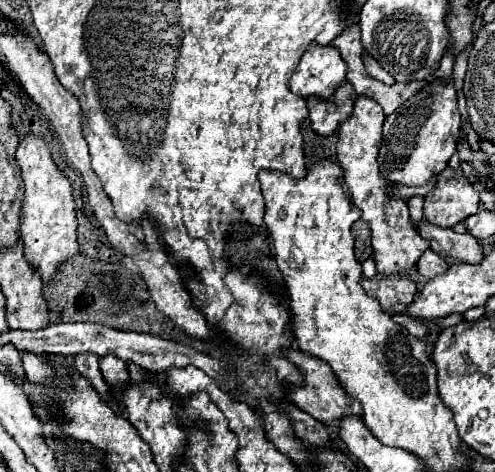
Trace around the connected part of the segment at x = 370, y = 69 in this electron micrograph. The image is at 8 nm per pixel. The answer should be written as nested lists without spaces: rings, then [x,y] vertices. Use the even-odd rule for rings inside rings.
[[[366,51],[362,53],[362,61],[364,61],[366,73],[368,73],[370,77],[374,77],[374,79],[378,79],[378,81],[386,83],[386,85],[394,85],[392,75],[388,75],[388,73],[386,73],[386,71],[380,67],[380,63],[376,63],[376,61],[374,61],[374,57],[370,57]]]

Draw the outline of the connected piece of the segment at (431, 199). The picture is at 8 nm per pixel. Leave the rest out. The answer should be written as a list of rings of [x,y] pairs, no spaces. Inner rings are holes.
[[[446,167],[436,189],[424,197],[424,219],[438,227],[452,227],[474,215],[478,209],[478,193],[462,175],[462,169]]]

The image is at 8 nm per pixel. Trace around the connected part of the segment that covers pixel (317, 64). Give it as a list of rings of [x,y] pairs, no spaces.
[[[312,43],[290,77],[290,91],[304,99],[310,95],[328,99],[344,83],[344,79],[346,65],[340,53],[334,47]]]

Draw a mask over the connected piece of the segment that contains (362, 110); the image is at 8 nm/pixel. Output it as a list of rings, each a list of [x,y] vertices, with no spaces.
[[[358,97],[354,105],[354,113],[348,121],[340,125],[338,143],[336,143],[336,159],[344,169],[344,181],[348,185],[352,203],[362,211],[362,219],[372,229],[372,247],[374,247],[374,261],[378,273],[386,275],[402,275],[408,273],[420,255],[428,249],[428,241],[424,241],[410,215],[404,201],[394,199],[388,193],[388,179],[380,175],[378,167],[378,151],[382,141],[382,123],[386,115],[382,113],[380,105],[368,97]]]

